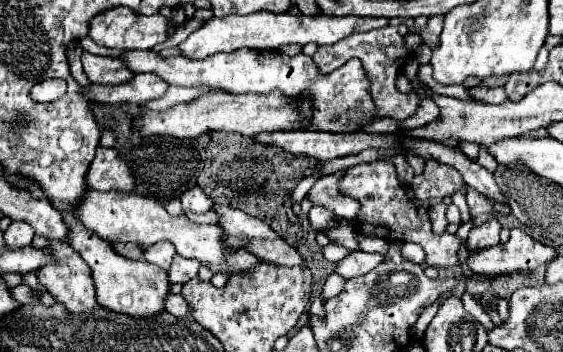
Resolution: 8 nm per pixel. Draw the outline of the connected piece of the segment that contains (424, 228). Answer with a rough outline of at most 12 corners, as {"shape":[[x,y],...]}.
{"shape":[[390,160],[358,164],[340,182],[360,200],[358,228],[416,242],[428,266],[456,266],[460,240],[434,234],[428,206]]}

